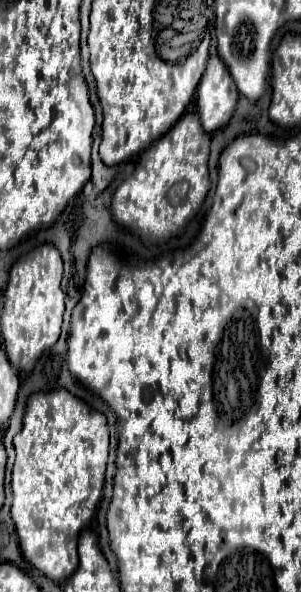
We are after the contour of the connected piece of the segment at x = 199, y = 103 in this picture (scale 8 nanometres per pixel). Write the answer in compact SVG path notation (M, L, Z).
M210 56L206 72L196 90L196 112L206 134L228 126L238 96L240 94L236 86L232 86L232 78L228 78L228 70L224 70L224 62Z

